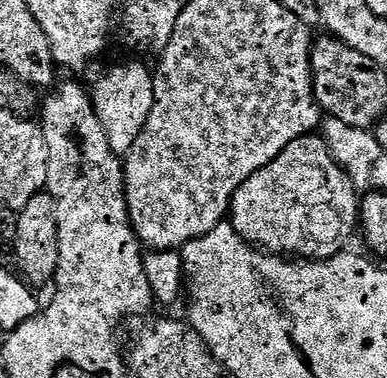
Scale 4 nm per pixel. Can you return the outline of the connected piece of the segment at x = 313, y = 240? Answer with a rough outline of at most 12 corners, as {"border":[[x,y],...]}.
{"border":[[323,137],[292,140],[234,193],[242,241],[334,260],[360,222]]}

